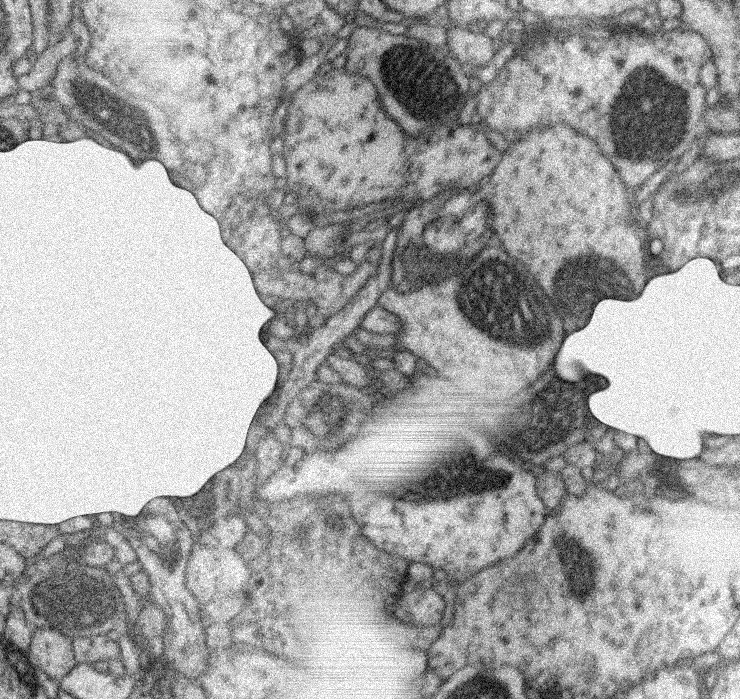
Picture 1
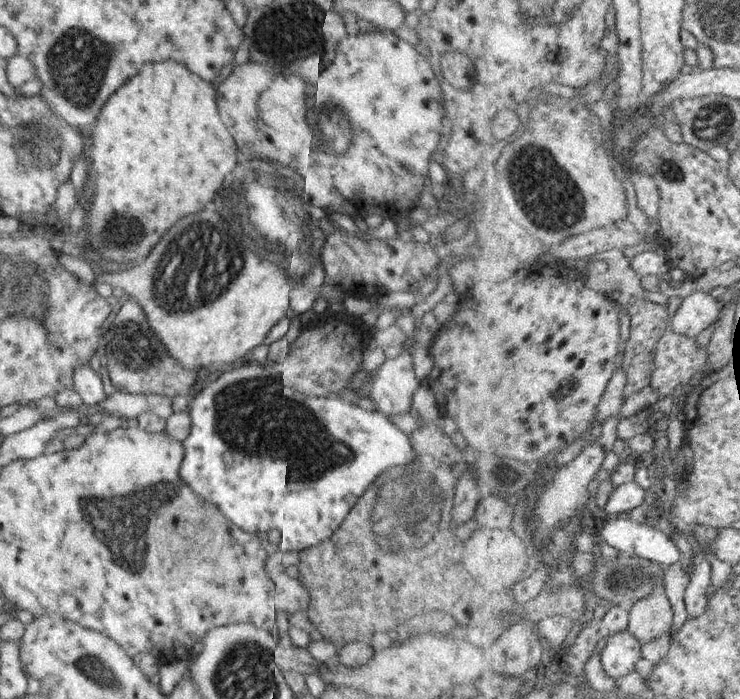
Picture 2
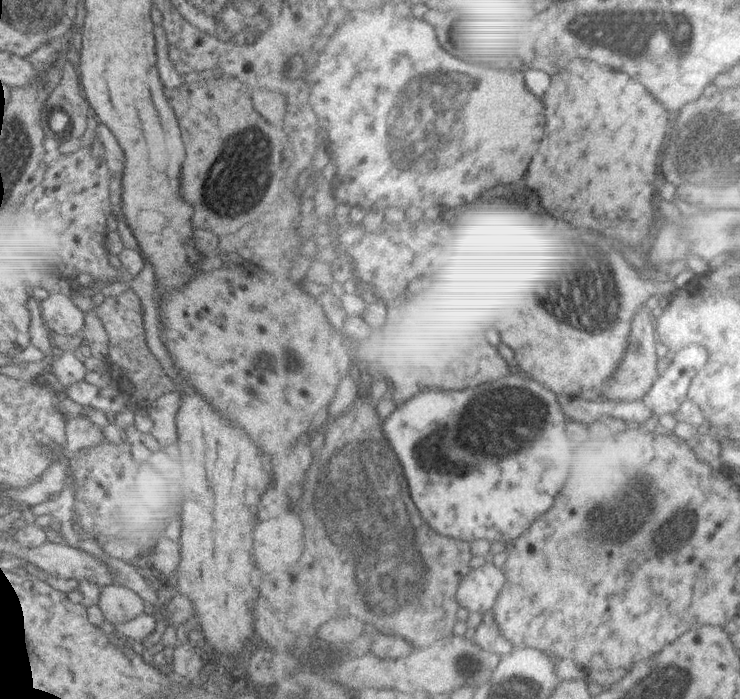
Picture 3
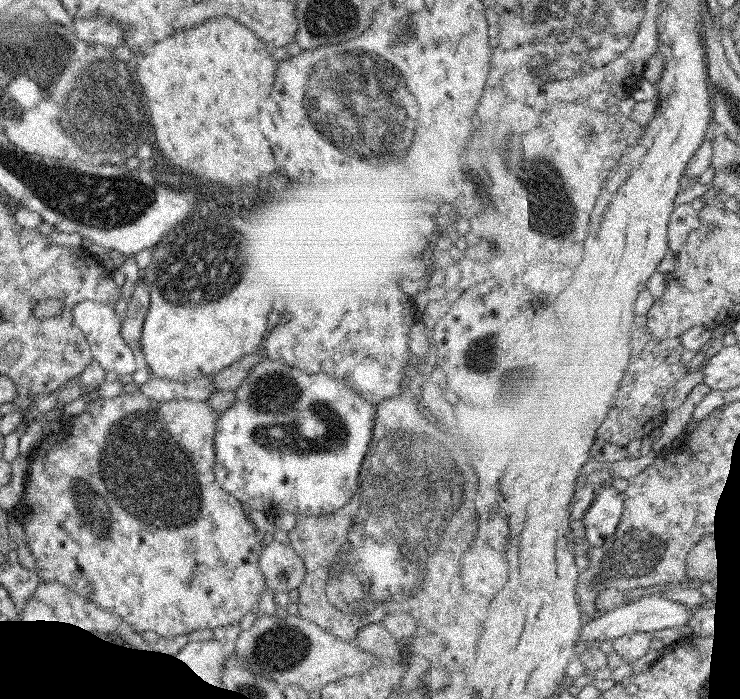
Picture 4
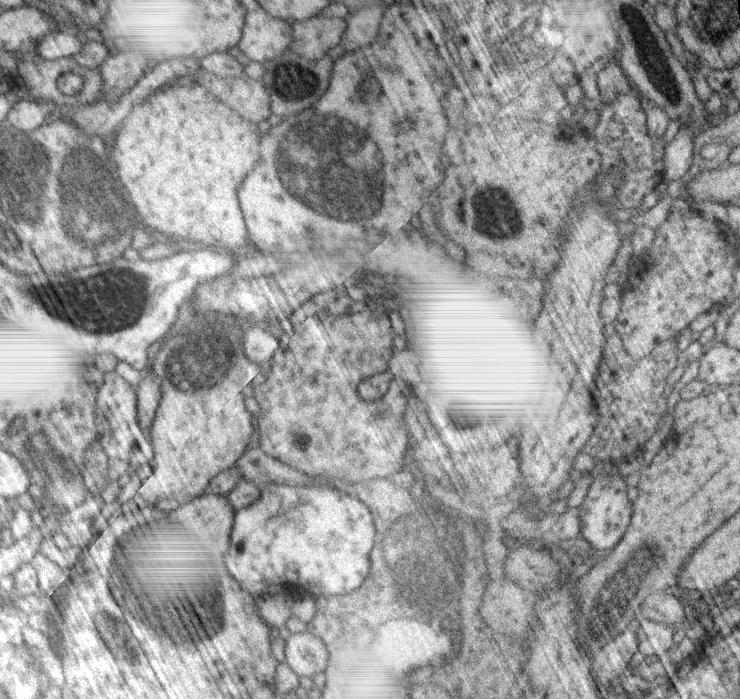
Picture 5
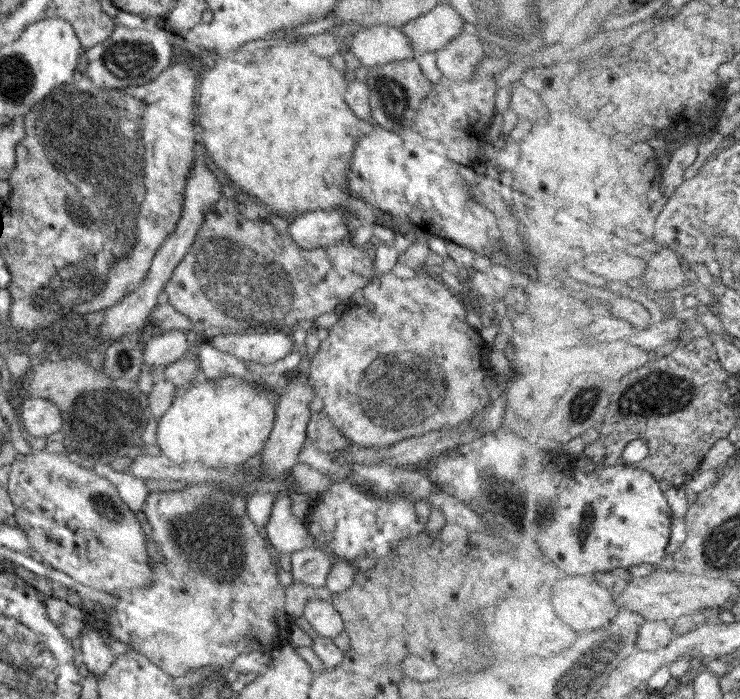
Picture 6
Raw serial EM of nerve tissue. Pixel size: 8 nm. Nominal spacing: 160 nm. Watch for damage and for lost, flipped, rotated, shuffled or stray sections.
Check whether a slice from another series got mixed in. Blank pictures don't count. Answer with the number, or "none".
none

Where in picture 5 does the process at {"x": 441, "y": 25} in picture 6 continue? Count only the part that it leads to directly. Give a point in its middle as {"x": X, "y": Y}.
{"x": 315, "y": 38}

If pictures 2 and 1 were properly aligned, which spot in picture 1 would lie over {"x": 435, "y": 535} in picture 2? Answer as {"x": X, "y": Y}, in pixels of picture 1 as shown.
{"x": 272, "y": 559}

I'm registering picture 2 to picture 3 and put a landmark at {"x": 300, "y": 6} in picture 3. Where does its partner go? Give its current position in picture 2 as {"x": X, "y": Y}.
{"x": 463, "y": 16}

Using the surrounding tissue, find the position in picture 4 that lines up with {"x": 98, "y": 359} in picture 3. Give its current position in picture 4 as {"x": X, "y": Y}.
{"x": 674, "y": 399}

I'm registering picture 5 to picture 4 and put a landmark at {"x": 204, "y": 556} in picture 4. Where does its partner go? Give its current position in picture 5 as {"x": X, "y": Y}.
{"x": 226, "y": 658}

